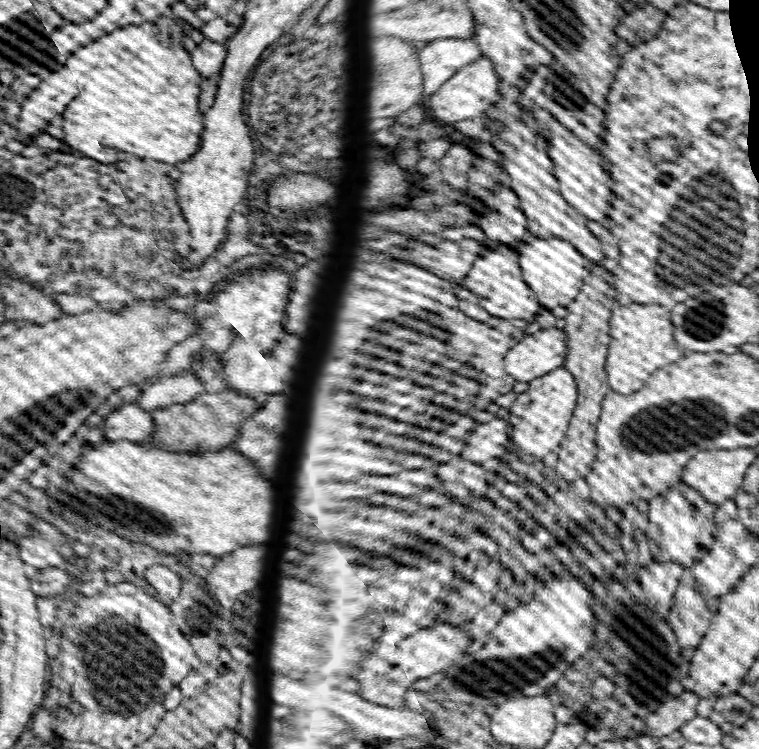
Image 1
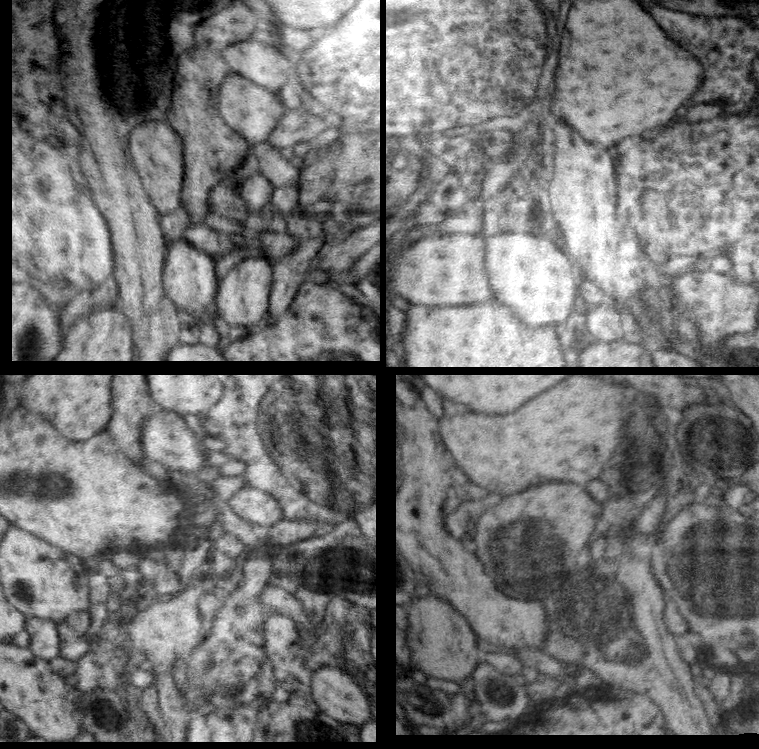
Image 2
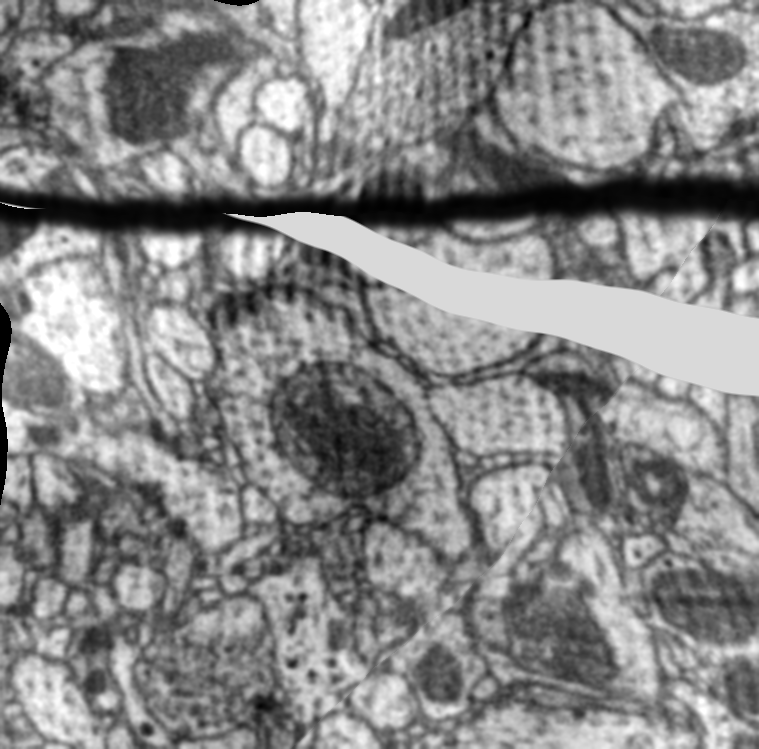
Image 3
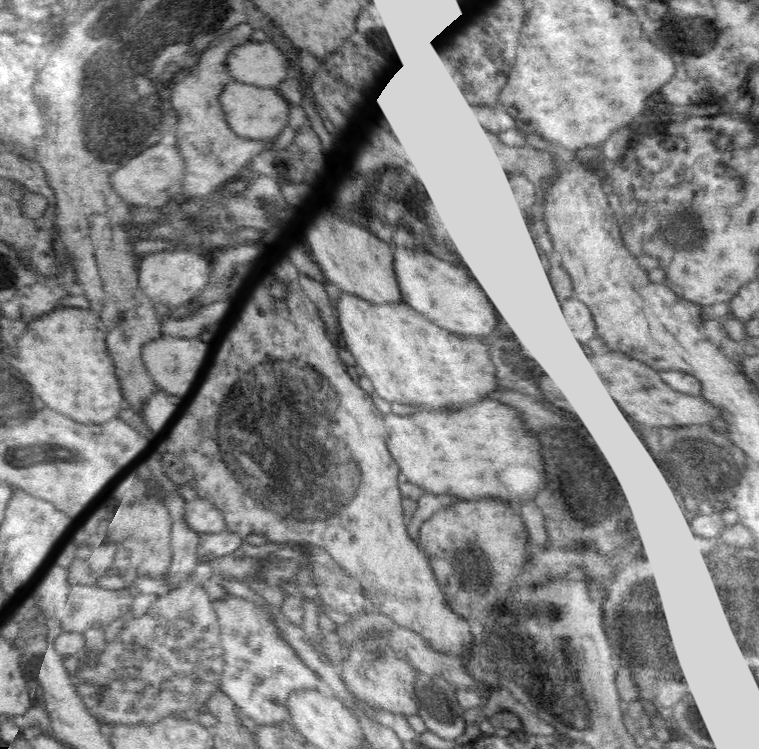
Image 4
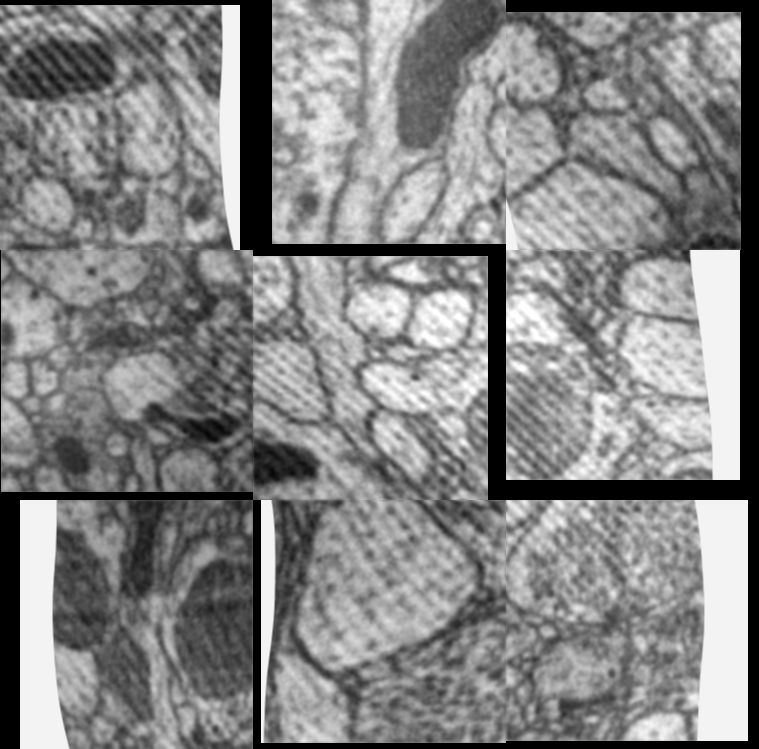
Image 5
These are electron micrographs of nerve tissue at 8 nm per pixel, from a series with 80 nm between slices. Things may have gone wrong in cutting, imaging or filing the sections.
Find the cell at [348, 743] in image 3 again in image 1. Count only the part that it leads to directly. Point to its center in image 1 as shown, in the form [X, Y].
[420, 656]

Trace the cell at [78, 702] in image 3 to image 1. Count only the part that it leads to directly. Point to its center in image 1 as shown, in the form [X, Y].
[717, 667]

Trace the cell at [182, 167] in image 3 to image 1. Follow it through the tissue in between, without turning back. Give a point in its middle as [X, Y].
[583, 184]

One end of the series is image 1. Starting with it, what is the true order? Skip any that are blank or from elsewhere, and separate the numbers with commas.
1, 5, 2, 4, 3

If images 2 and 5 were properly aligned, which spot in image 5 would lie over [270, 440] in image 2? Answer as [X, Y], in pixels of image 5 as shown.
[476, 441]

